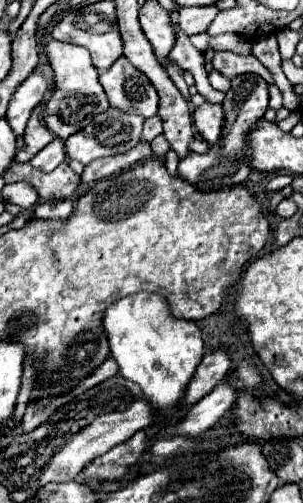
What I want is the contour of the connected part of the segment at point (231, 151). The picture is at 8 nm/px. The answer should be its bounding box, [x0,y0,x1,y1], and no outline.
[178,75,268,191]

